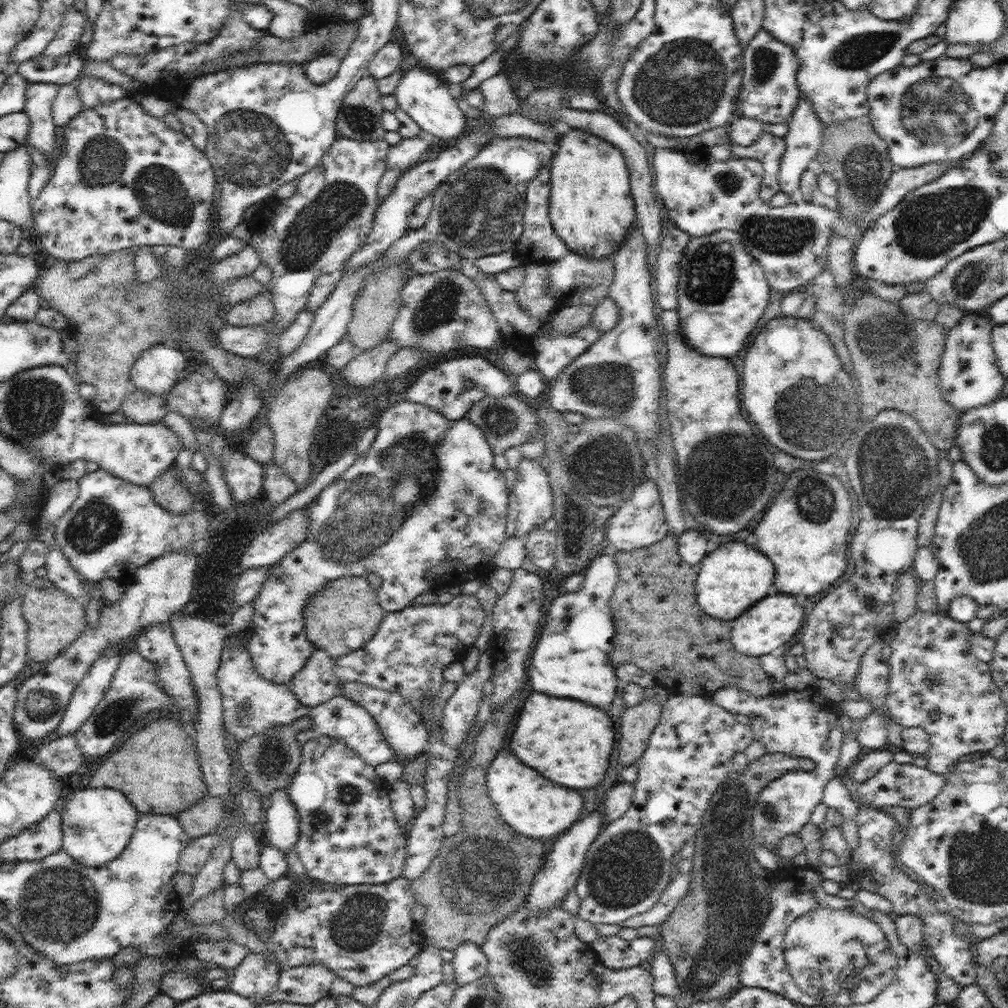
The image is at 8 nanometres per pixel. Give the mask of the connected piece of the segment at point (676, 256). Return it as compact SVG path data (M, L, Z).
M671 224L664 228L660 252L657 254L656 294L662 310L676 310L678 306L678 284L680 260L690 242L687 232Z

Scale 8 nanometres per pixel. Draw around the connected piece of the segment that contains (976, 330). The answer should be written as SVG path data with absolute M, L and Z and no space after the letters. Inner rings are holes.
M966 312L964 318L948 331L938 370L938 385L942 389L944 399L954 405L961 414L1005 396L1006 378L997 365L991 341L993 326L988 316Z

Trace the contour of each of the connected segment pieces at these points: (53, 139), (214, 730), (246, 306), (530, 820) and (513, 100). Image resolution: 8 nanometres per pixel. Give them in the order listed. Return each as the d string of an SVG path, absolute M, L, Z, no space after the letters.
M30 83L24 94L24 114L30 117L30 130L26 142L41 151L44 157L52 157L58 145L60 130L54 124L52 104L60 86Z
M252 602L244 604L237 609L232 615L232 620L225 628L218 626L216 622L208 620L206 616L198 618L198 616L184 616L182 611L172 613L169 624L173 629L175 643L183 655L183 660L190 671L191 682L195 689L198 711L196 711L196 719L194 719L194 738L198 748L197 758L201 772L203 773L204 782L207 784L209 795L218 795L224 797L230 792L230 777L232 776L231 754L228 754L226 747L226 738L222 731L223 723L223 703L221 693L217 684L217 672L219 670L222 658L221 654L226 647L229 636L245 631L249 628L250 623L254 620L254 607Z
M270 285L268 290L257 294L248 300L240 301L232 305L227 314L228 323L237 327L262 325L273 320L274 299Z
M506 748L493 759L486 780L490 798L498 814L521 835L534 839L556 837L570 828L580 816L582 796L578 794L578 790L552 784L552 780L546 780L534 768L522 764L512 752L506 752Z
M498 73L483 80L478 87L484 93L484 104L481 110L486 117L501 117L514 113L524 115L526 113L522 106L522 99L518 98L506 75Z

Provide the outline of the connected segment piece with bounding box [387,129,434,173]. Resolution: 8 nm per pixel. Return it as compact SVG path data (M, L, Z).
M420 129L418 136L400 140L391 146L387 157L387 168L398 168L401 173L425 159L427 150L432 145L434 135Z

